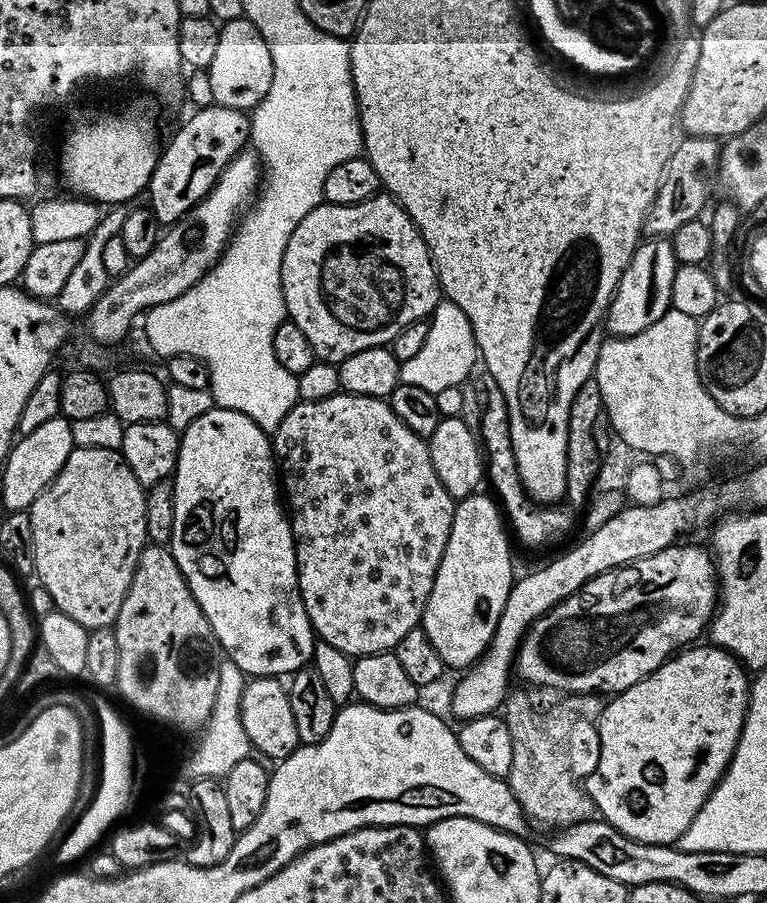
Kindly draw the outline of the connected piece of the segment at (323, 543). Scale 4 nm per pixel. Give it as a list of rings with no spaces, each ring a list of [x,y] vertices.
[[[339,391],[335,396],[321,400],[300,400],[286,414],[286,418],[276,427],[271,437],[274,459],[278,465],[278,476],[282,481],[282,492],[286,497],[286,508],[290,513],[292,536],[296,539],[296,577],[300,587],[300,597],[312,623],[313,633],[323,643],[342,650],[342,654],[353,658],[366,654],[378,654],[395,650],[398,642],[408,631],[421,627],[424,618],[424,607],[430,598],[446,542],[450,538],[450,526],[454,522],[456,504],[452,495],[438,482],[434,466],[430,462],[428,440],[414,434],[398,414],[394,414],[391,403],[378,396],[359,396],[353,392]]]

